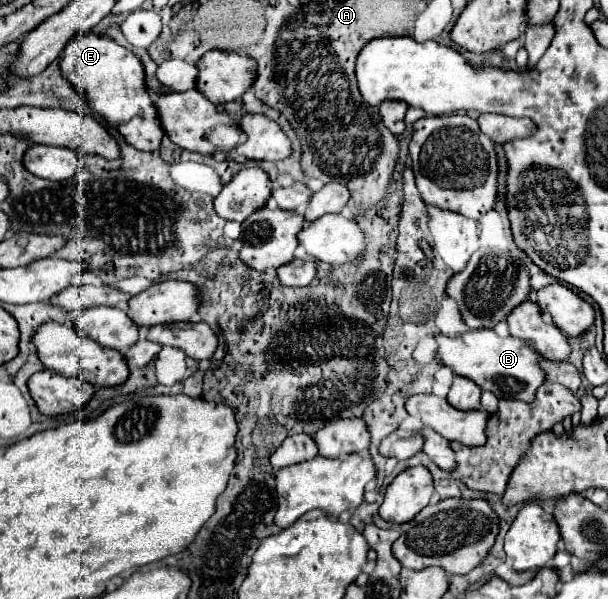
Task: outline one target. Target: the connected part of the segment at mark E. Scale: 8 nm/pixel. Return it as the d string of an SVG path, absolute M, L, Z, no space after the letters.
M77 33L59 55L63 77L79 91L81 99L99 113L109 127L117 129L125 141L139 151L155 151L165 131L159 125L157 111L145 89L145 71L135 53L117 45L111 37L99 33Z

